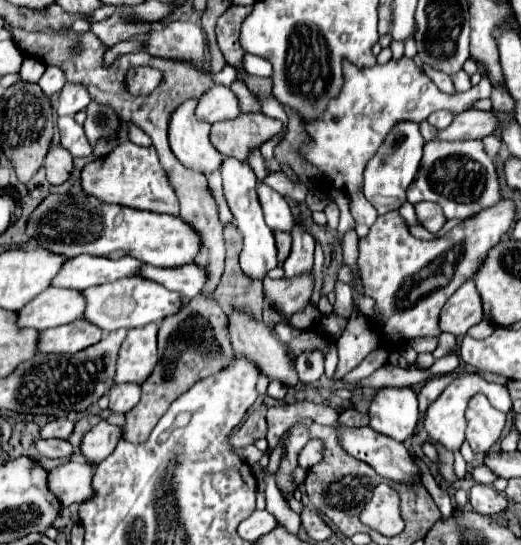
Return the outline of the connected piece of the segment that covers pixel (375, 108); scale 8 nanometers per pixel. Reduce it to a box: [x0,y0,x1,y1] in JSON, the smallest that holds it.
[298,58,492,226]

